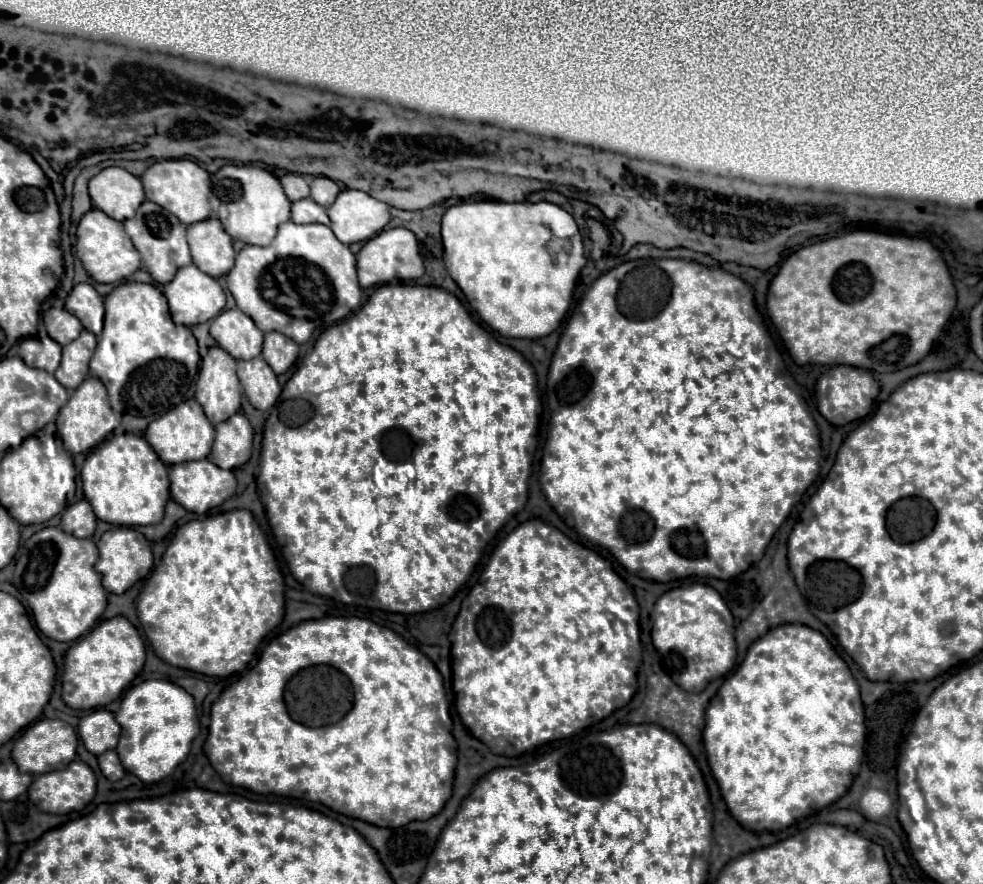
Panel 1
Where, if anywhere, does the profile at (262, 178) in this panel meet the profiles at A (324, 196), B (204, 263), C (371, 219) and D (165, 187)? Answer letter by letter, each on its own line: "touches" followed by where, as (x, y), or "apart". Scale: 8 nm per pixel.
A: apart
B: touches (225, 229)
C: apart
D: touches (210, 185)

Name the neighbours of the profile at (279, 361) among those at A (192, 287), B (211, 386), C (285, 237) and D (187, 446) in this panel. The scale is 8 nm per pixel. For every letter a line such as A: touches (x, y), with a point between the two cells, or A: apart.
A: apart
B: apart
C: touches (284, 334)
D: apart

